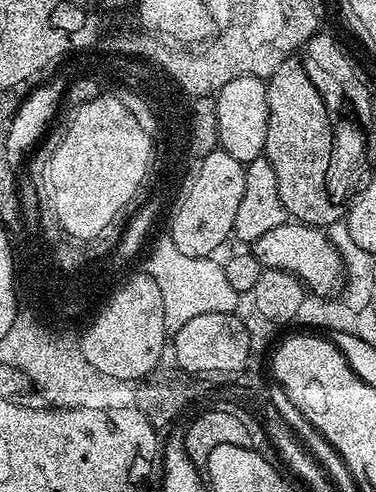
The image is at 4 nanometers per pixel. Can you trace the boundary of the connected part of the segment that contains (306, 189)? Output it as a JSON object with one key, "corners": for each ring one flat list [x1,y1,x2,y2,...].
{"corners":[[305,48,298,52,298,64,283,62,267,77,268,85,268,125,266,126,266,146,264,155,268,157,270,166,274,166,274,174,278,178,278,198,282,198,282,206,286,206,289,217,301,224,311,225,321,230,327,229,329,224,345,219,349,204,338,204,332,200,330,190,318,190,306,178,306,162,304,162,304,104,310,92,310,68,302,63]]}

